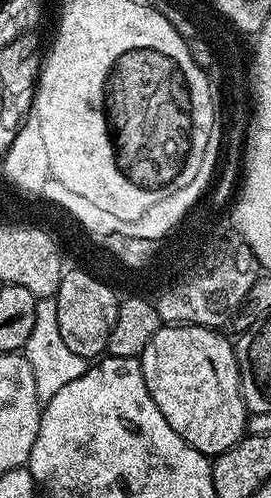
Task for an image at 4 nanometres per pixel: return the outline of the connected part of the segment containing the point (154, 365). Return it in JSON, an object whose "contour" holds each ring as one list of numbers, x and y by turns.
{"contour":[[165,323,159,331,155,331,155,335,151,335,151,343,147,343,139,358,147,391,151,391,155,407,163,411,163,419,171,423,173,430,188,445,195,447,210,459,230,449,247,433,247,410,245,395,241,392,237,351,234,342,228,341,223,334,224,332,208,329,202,325]]}

